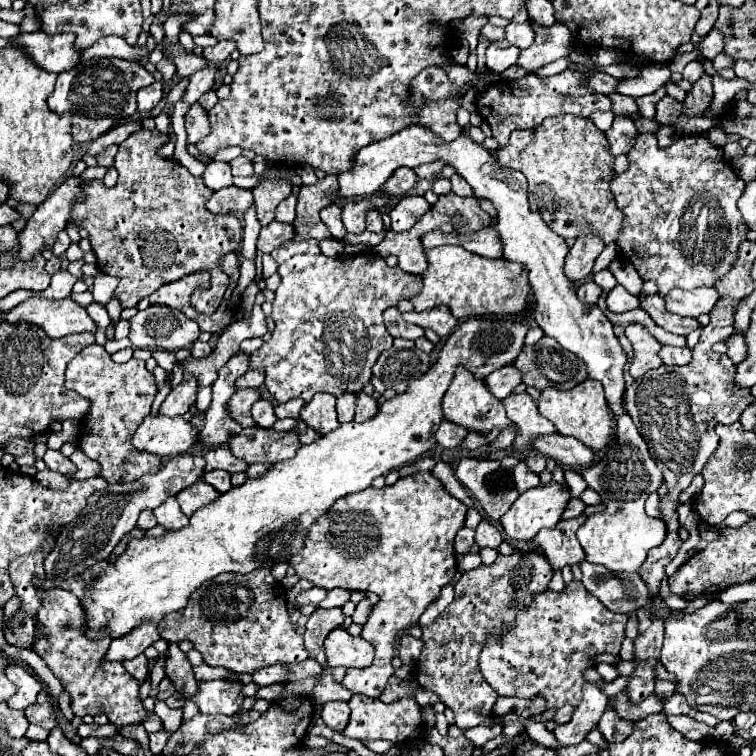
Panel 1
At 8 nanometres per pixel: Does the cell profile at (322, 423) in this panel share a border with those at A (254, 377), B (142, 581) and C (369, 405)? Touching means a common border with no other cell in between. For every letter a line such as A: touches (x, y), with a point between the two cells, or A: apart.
A: apart
B: touches (331, 430)
C: apart

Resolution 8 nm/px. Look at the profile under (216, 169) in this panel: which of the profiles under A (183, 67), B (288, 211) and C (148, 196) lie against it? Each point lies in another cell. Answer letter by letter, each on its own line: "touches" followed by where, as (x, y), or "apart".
A: apart
B: apart
C: touches (206, 185)

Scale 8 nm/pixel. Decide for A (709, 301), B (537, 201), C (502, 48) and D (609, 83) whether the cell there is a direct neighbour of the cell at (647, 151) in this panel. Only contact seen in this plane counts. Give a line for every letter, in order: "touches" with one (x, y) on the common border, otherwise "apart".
A: touches (686, 289)
B: touches (617, 207)
C: apart
D: apart

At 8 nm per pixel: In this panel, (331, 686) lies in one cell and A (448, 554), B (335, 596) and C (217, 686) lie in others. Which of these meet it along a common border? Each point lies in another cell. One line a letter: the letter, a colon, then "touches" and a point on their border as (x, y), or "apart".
A: touches (347, 688)
B: apart
C: apart

